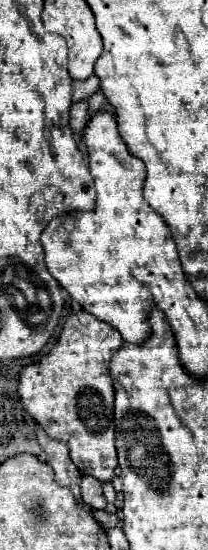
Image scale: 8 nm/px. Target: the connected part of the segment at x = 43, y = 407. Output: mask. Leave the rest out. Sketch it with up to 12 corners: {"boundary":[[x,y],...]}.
{"boundary":[[69,312],[19,372],[25,410],[81,474],[117,466],[109,360],[121,334]]}

